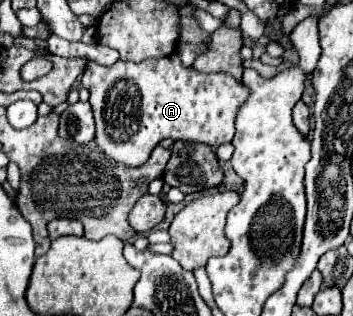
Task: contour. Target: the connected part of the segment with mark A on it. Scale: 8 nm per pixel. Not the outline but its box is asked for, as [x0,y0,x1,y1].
[81,54,249,166]

